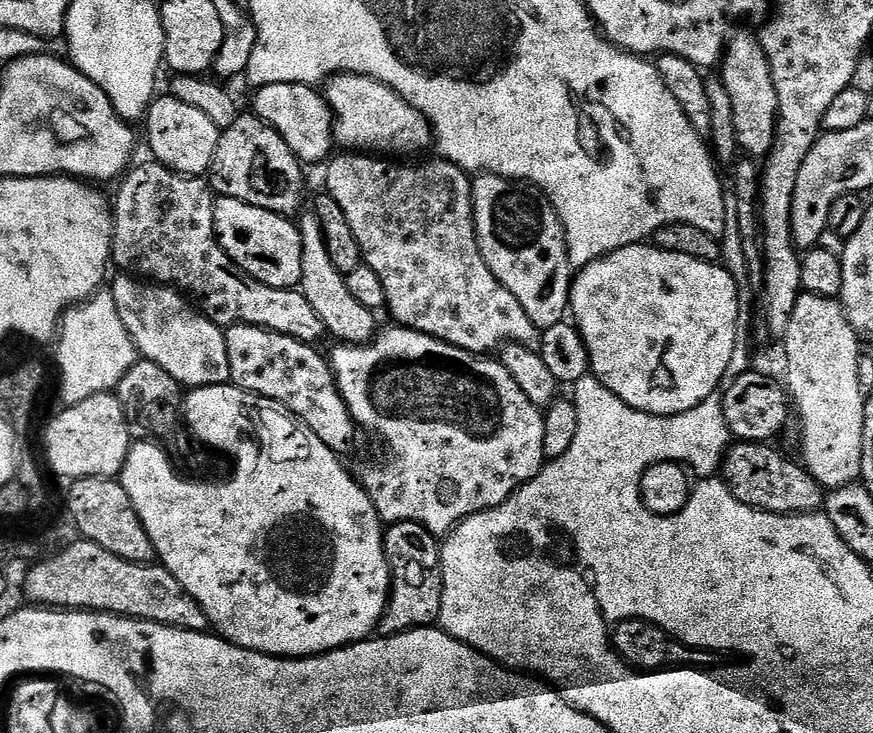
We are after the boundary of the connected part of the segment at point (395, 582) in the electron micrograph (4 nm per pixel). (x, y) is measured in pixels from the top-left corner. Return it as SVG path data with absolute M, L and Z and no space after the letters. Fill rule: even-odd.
M398 522L387 525L384 533L384 553L392 571L392 590L388 605L380 619L380 636L397 636L416 628L433 627L440 619L444 575L440 565L441 541L418 522Z

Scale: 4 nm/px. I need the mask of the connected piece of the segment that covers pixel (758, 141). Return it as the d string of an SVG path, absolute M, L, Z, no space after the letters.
M737 31L731 37L724 59L718 68L718 78L730 94L730 106L734 110L734 134L736 143L749 157L764 158L776 139L778 118L778 94L774 90L774 78L770 62L762 50L759 39L748 32Z

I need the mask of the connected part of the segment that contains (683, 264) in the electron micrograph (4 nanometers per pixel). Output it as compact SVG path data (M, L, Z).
M648 242L631 244L622 250L614 250L610 255L579 269L572 282L570 297L571 315L576 315L574 323L579 328L582 338L586 342L586 350L590 354L591 375L595 376L597 380L601 380L618 398L622 398L622 402L626 402L632 408L650 414L654 418L675 418L678 414L698 406L706 398L717 395L718 389L721 387L720 379L723 381L727 377L730 358L734 354L738 310L739 290L736 288L734 278L723 266L702 262L698 258L686 258L686 254L670 254Z

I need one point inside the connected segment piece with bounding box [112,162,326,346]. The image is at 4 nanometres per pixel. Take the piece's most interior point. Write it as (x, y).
(163, 231)

